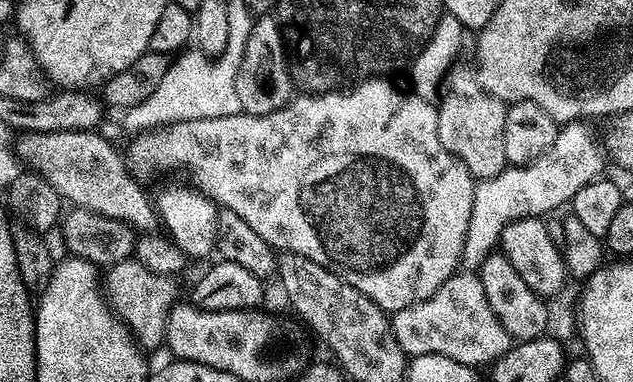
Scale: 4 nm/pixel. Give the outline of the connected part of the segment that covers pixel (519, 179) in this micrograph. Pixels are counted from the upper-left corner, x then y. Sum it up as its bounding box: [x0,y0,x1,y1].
[463,121,606,267]

